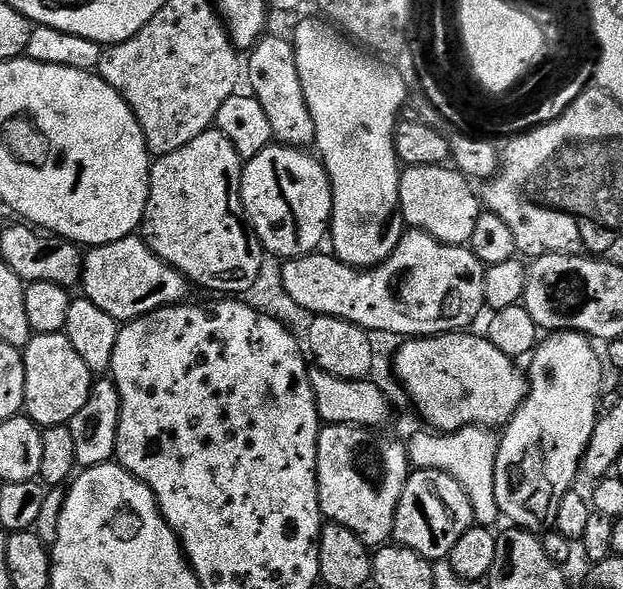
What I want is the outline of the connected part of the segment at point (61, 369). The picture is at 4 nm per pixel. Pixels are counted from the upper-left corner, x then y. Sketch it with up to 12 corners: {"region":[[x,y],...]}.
{"region":[[63,333],[30,338],[24,414],[68,425],[95,376]]}

